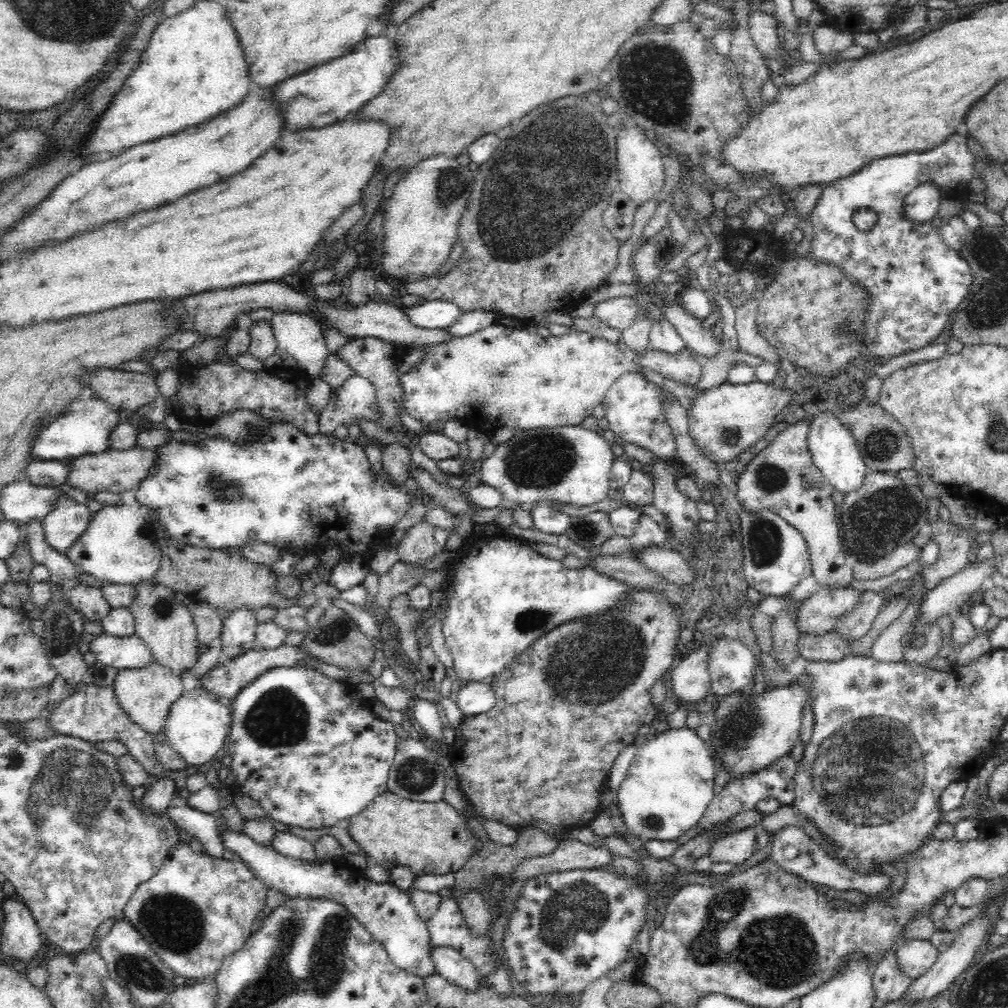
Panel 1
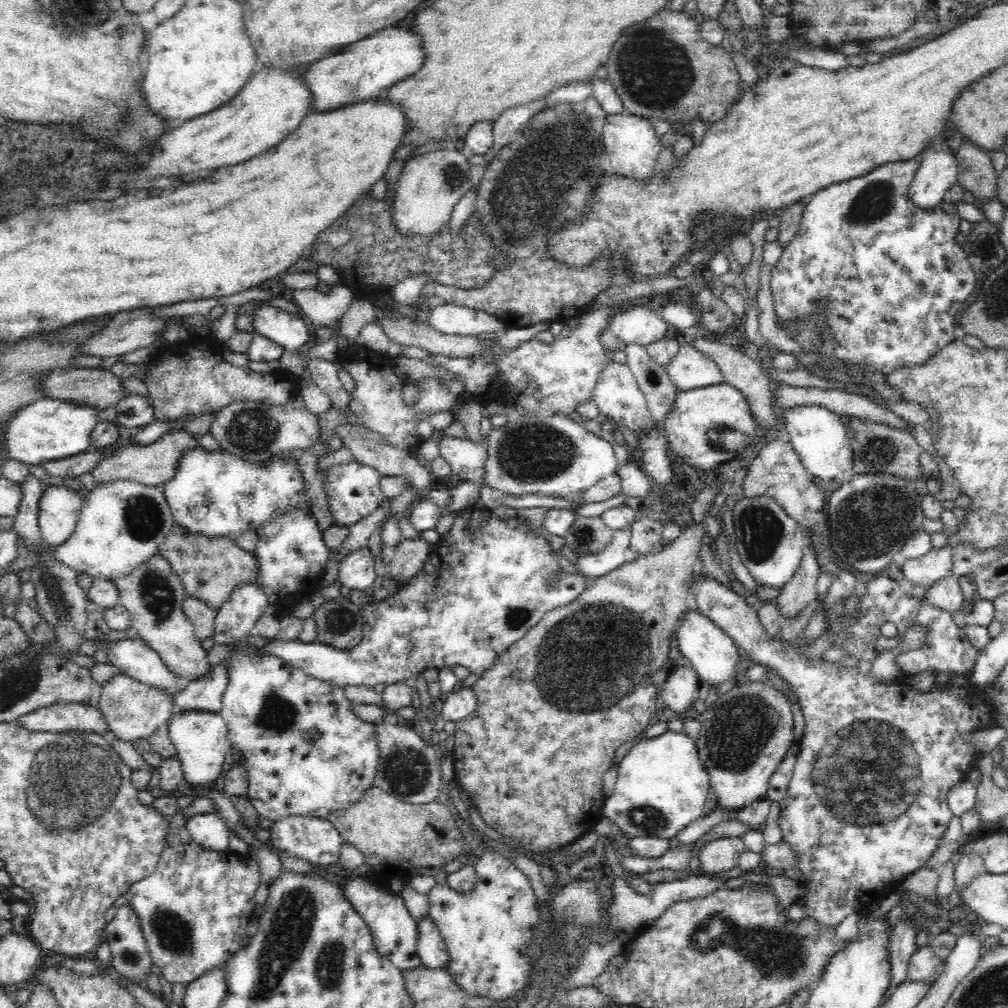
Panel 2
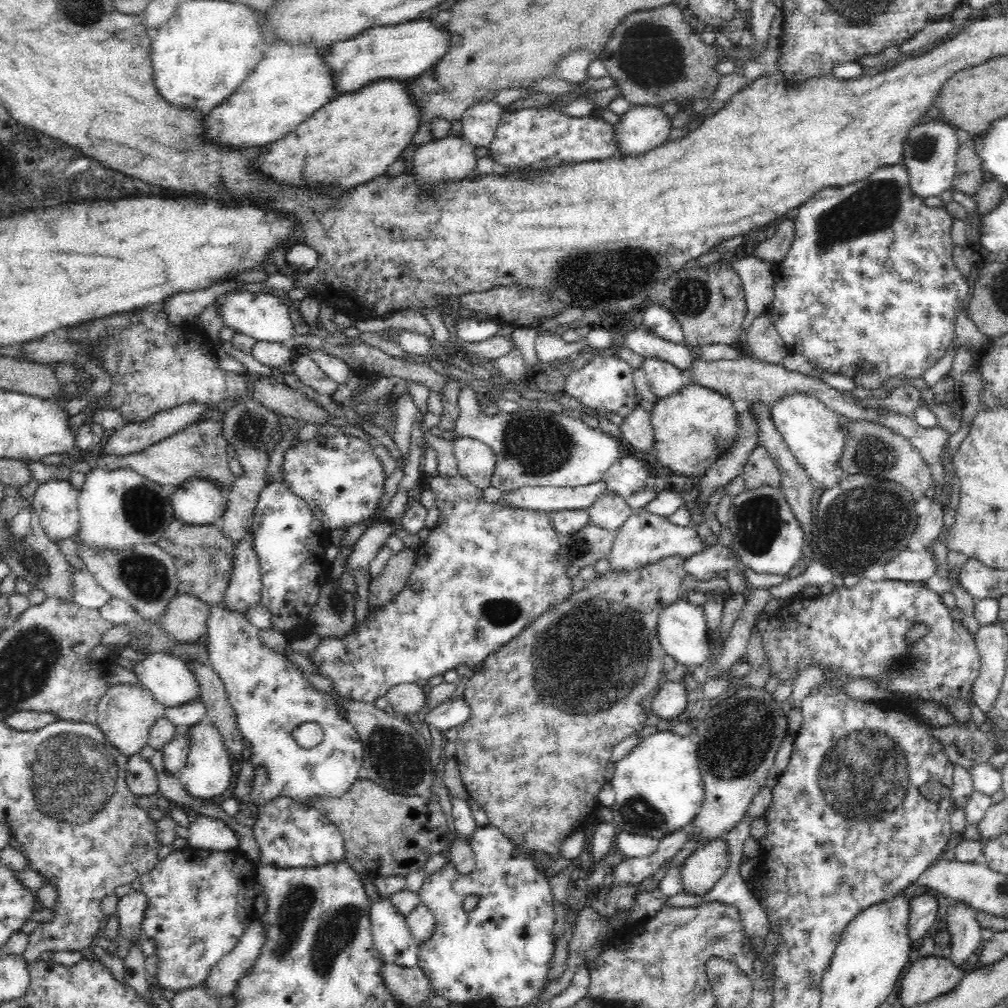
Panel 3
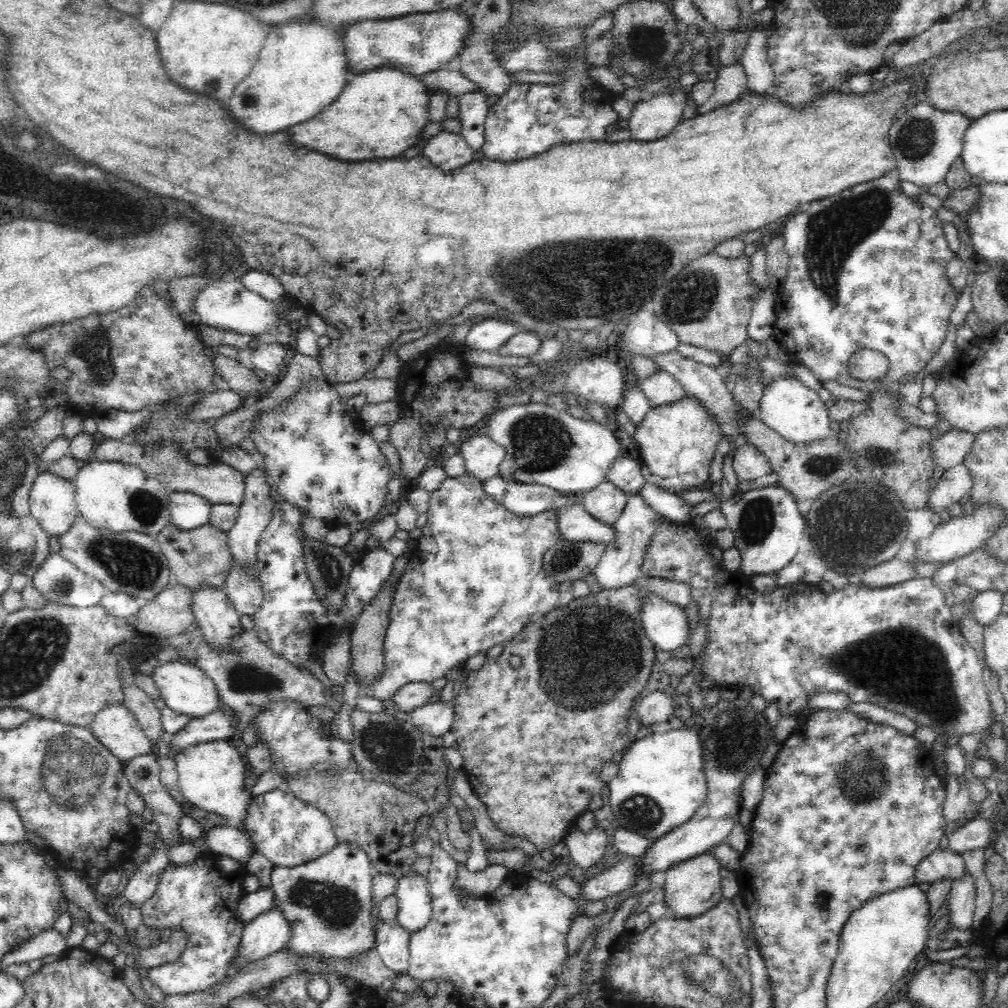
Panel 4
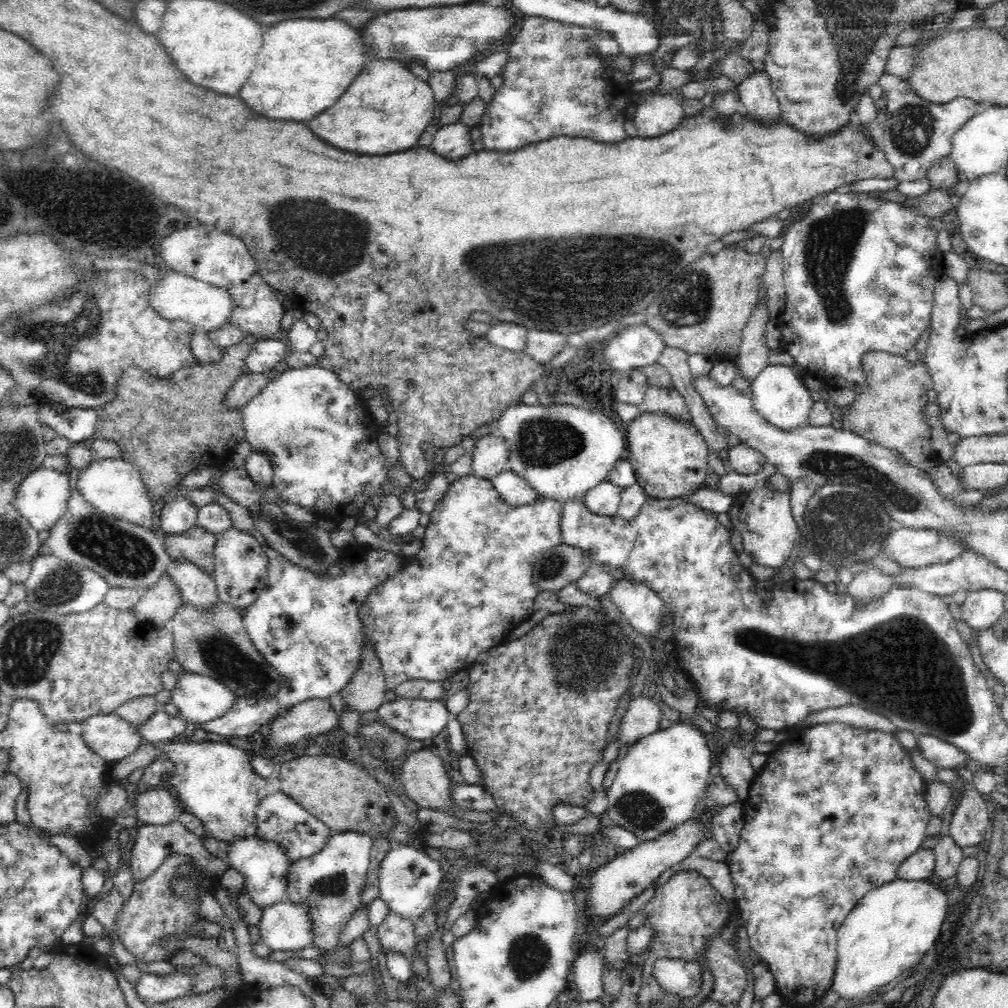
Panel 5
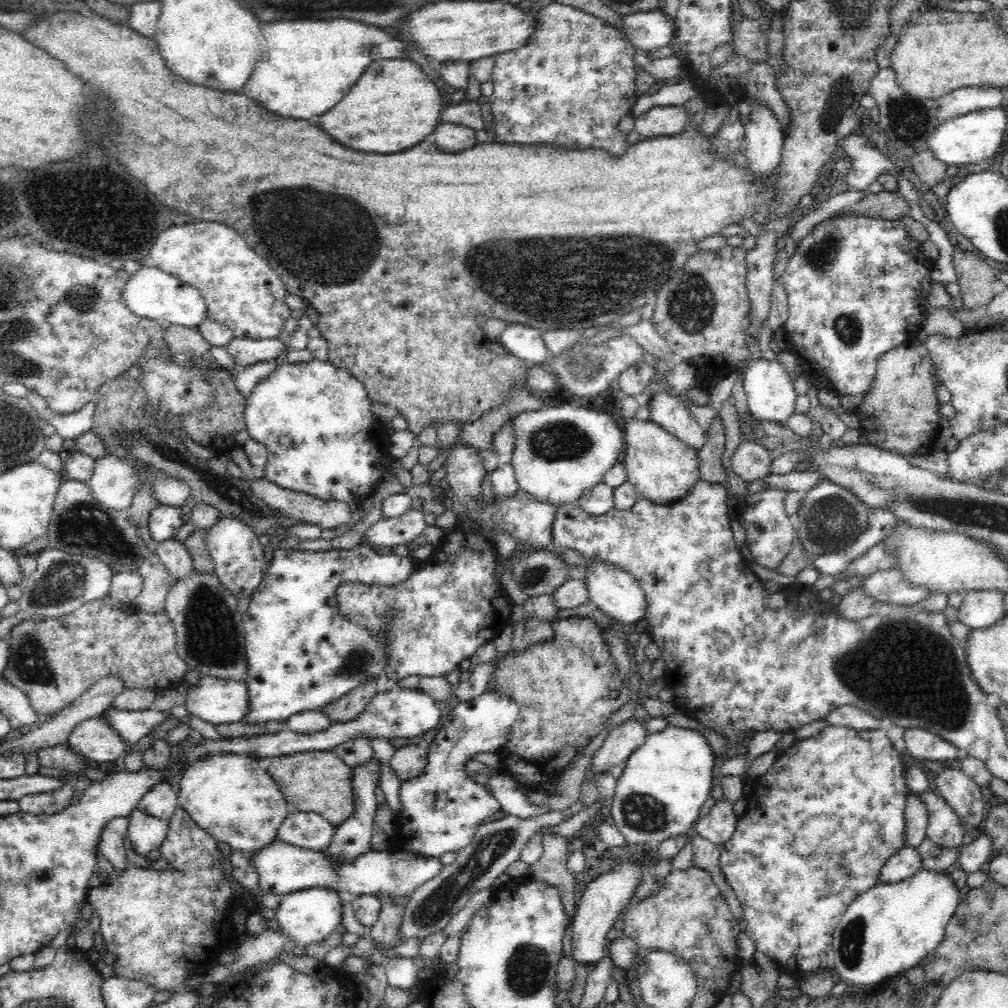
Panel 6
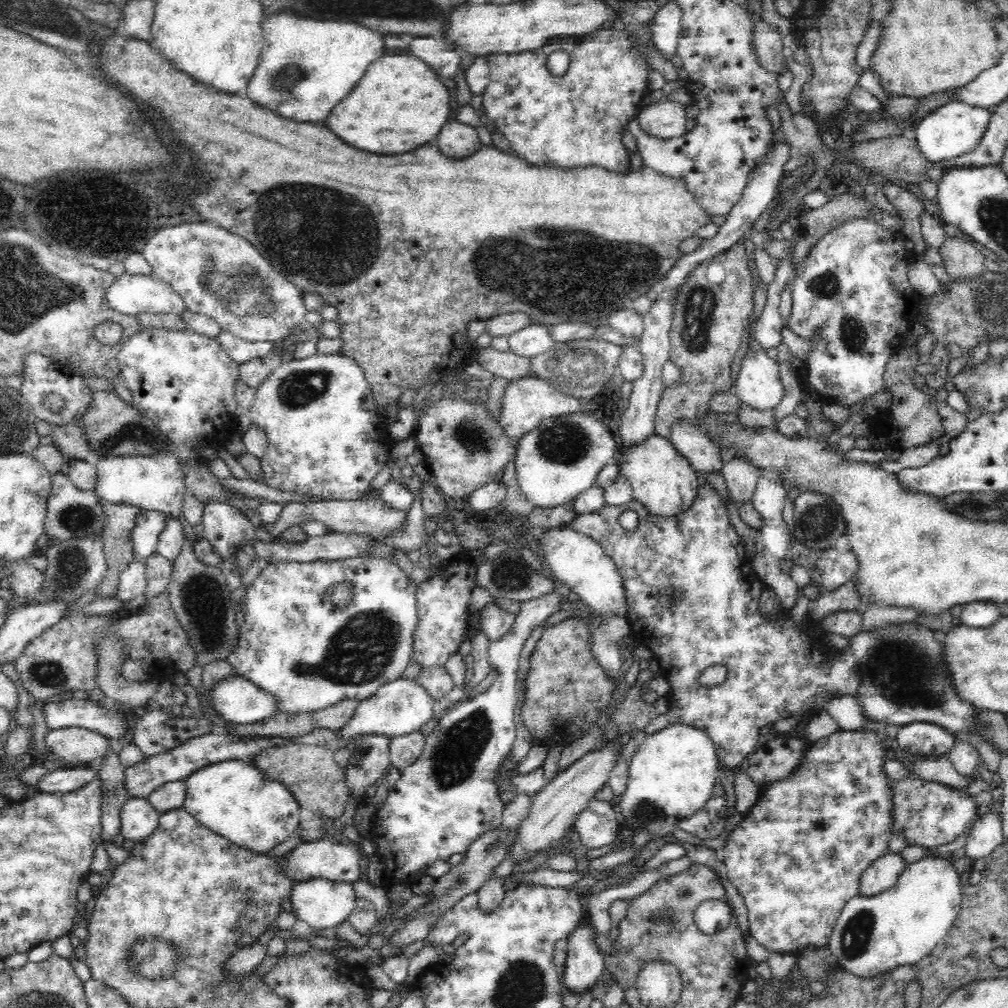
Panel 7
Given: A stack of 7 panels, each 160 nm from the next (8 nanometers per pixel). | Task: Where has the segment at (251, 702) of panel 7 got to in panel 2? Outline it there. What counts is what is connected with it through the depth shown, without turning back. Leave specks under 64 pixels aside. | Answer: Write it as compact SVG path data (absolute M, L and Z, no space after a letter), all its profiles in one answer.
M140 637L117 639L106 649L108 664L113 664L126 676L139 680L142 684L177 694L180 690L174 673L162 663L155 653Z

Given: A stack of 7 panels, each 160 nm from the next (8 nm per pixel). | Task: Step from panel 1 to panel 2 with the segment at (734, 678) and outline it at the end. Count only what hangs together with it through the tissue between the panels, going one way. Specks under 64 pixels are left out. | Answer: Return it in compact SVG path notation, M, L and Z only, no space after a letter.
M690 606L688 613L681 618L675 632L676 642L678 642L682 656L686 656L690 660L689 664L697 670L701 680L717 688L734 678L740 664L740 653L738 652L741 649L730 636L718 628L708 617Z

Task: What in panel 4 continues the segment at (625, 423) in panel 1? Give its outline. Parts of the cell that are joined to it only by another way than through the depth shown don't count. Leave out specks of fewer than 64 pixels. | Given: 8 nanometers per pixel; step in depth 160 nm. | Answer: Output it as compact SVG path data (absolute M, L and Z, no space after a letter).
M596 356L592 360L582 360L578 366L568 376L567 388L565 392L571 392L584 403L598 403L607 410L618 410L624 400L626 370L620 368L615 362L610 362L607 358Z

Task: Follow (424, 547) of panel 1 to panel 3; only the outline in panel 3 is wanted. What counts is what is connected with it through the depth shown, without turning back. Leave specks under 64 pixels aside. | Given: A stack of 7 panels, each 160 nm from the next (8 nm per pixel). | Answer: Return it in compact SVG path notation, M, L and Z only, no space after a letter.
M405 546L388 559L382 572L369 586L369 608L388 604L409 582L409 576L417 562L417 551Z

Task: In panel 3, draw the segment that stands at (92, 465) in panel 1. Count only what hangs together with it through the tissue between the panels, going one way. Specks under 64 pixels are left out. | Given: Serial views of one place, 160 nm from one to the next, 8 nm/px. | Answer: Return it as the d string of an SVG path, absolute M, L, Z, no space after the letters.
M204 417L203 420L179 430L176 434L136 454L104 455L97 460L97 467L108 471L132 469L139 475L147 477L148 480L160 483L169 489L197 477L221 484L223 488L231 488L234 477L230 475L228 469L229 454L229 446L220 431L220 418L217 417L214 422L205 422Z

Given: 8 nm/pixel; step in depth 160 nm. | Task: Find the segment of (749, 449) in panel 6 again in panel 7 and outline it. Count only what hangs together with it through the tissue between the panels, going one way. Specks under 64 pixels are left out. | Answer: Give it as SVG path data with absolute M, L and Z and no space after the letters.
M735 454L734 458L723 464L721 472L727 484L727 492L739 505L744 500L751 500L760 476L761 468L754 466L745 454Z

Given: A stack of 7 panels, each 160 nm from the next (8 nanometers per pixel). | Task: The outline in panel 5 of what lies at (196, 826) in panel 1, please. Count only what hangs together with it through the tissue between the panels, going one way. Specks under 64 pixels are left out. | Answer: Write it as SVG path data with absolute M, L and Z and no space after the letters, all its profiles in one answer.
M244 836L228 842L225 862L229 869L234 869L244 877L244 885L256 910L272 906L286 897L286 883L291 866L284 850L274 842L268 842L254 836Z

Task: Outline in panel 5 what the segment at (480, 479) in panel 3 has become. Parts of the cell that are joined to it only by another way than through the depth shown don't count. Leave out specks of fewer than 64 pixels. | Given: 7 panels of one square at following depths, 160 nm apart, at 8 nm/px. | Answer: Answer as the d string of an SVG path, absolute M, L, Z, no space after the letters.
M500 431L475 439L472 450L468 451L472 459L473 474L491 480L507 467L508 449Z

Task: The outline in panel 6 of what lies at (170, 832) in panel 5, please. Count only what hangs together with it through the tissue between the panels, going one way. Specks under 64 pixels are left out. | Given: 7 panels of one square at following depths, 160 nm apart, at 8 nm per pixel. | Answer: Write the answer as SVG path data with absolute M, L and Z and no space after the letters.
M134 810L129 816L127 834L130 837L133 857L143 863L152 850L161 847L167 839L169 821L157 819Z

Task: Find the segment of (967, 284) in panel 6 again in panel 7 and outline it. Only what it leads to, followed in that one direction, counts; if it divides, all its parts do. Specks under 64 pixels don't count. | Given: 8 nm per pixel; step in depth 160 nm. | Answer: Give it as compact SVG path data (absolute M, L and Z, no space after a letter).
M948 237L939 252L944 259L943 266L952 281L972 280L976 276L982 276L986 268L985 256L968 241Z

